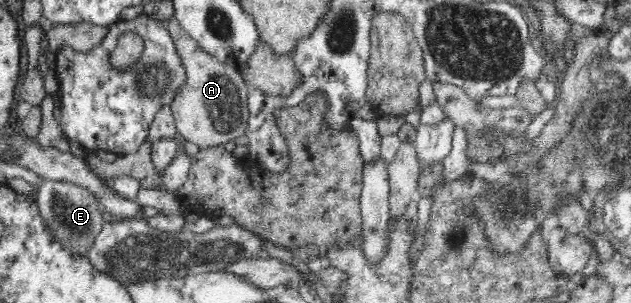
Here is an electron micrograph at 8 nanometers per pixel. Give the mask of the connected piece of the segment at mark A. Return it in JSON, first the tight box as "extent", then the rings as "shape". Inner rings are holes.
{"extent":[165,16,249,148],"shape":[[[172,16],[165,22],[179,60],[182,61],[185,81],[175,91],[170,102],[176,128],[185,141],[197,144],[200,148],[225,146],[244,135],[249,119],[247,86],[237,68],[212,57],[181,27]]]}

